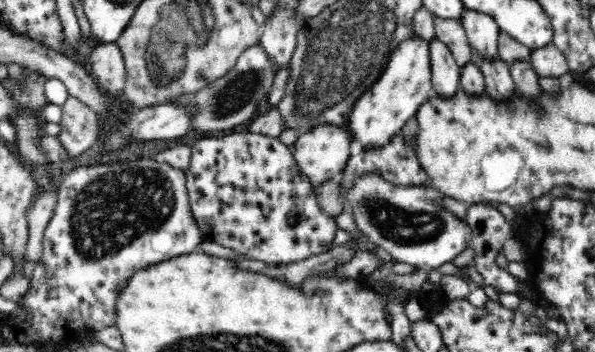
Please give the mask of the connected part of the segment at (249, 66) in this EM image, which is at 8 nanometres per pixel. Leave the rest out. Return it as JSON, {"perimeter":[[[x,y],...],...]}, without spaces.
{"perimeter":[[[256,45],[248,48],[224,77],[212,81],[210,85],[204,86],[204,89],[192,95],[178,97],[172,102],[188,102],[196,106],[193,122],[196,129],[204,129],[204,131],[224,129],[226,131],[246,123],[252,117],[252,111],[258,107],[260,99],[266,97],[275,75],[276,71],[270,66],[266,52],[261,45]]]}

